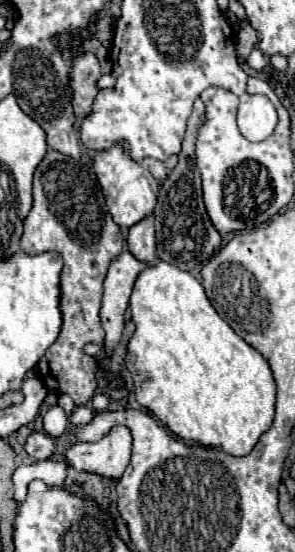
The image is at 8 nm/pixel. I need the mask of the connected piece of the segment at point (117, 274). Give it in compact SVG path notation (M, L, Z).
M129 252L117 256L105 278L105 294L101 306L101 322L107 332L105 336L105 354L111 354L115 342L119 342L125 322L125 310L129 304L129 296L139 272L145 268L143 262L135 260Z

